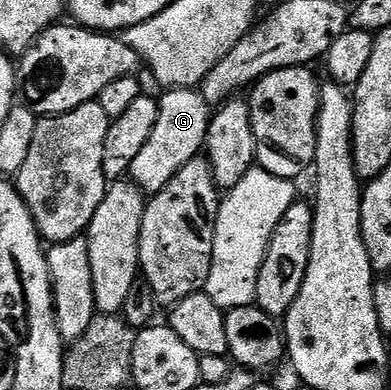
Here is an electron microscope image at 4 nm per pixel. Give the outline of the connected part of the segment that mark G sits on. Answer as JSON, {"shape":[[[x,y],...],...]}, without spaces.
{"shape":[[[170,89],[159,98],[158,123],[154,123],[154,131],[150,131],[150,139],[146,139],[146,147],[135,157],[130,170],[130,180],[138,186],[141,193],[151,195],[162,191],[166,183],[186,163],[190,163],[192,157],[201,156],[206,131],[210,106],[204,97],[195,89]]]}

